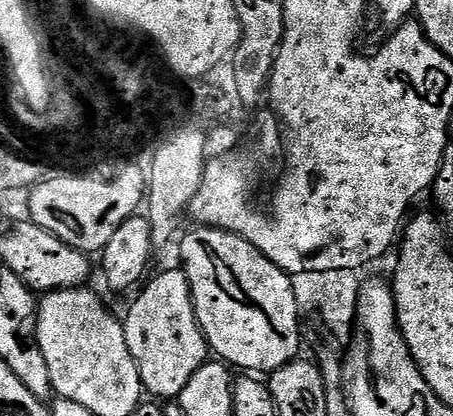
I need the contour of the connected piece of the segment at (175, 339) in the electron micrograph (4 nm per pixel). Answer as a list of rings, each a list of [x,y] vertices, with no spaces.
[[[183,268],[168,269],[146,285],[135,294],[136,302],[122,317],[126,347],[138,367],[145,394],[152,399],[176,399],[194,371],[209,360],[208,341],[196,318],[192,288]]]

